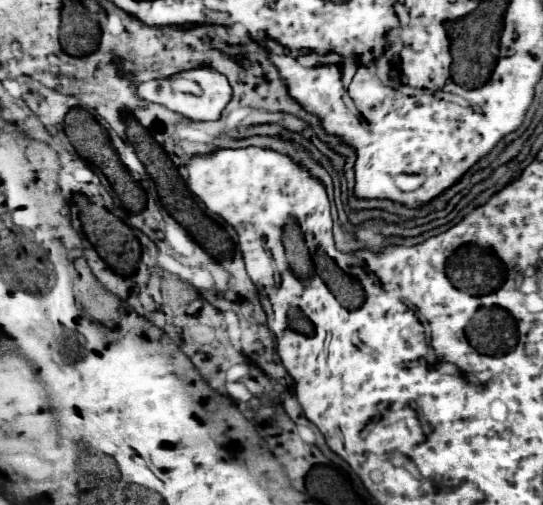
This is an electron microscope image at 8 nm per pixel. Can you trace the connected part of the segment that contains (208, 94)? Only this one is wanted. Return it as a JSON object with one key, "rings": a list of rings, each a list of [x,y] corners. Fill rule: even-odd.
{"rings":[[[198,68],[198,70],[188,70],[186,74],[176,76],[176,80],[188,80],[198,86],[198,92],[182,92],[178,86],[163,86],[162,80],[151,80],[140,82],[136,86],[136,96],[139,100],[148,100],[153,103],[166,104],[166,107],[174,112],[190,118],[190,120],[218,120],[224,106],[232,99],[232,88],[226,78],[218,72],[212,72],[208,68]]]}

